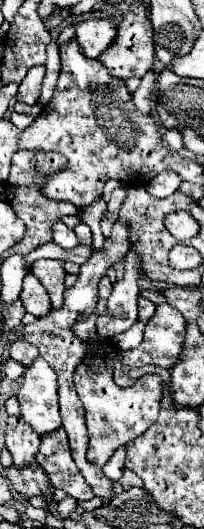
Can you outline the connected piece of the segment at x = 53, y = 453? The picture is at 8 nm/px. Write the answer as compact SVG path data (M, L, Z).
M62 426L58 430L54 430L54 434L46 434L46 438L42 438L36 460L50 476L54 488L64 490L68 496L72 496L76 500L94 498L94 492L84 482L82 474L78 472L78 468L72 460L66 430L62 430Z

